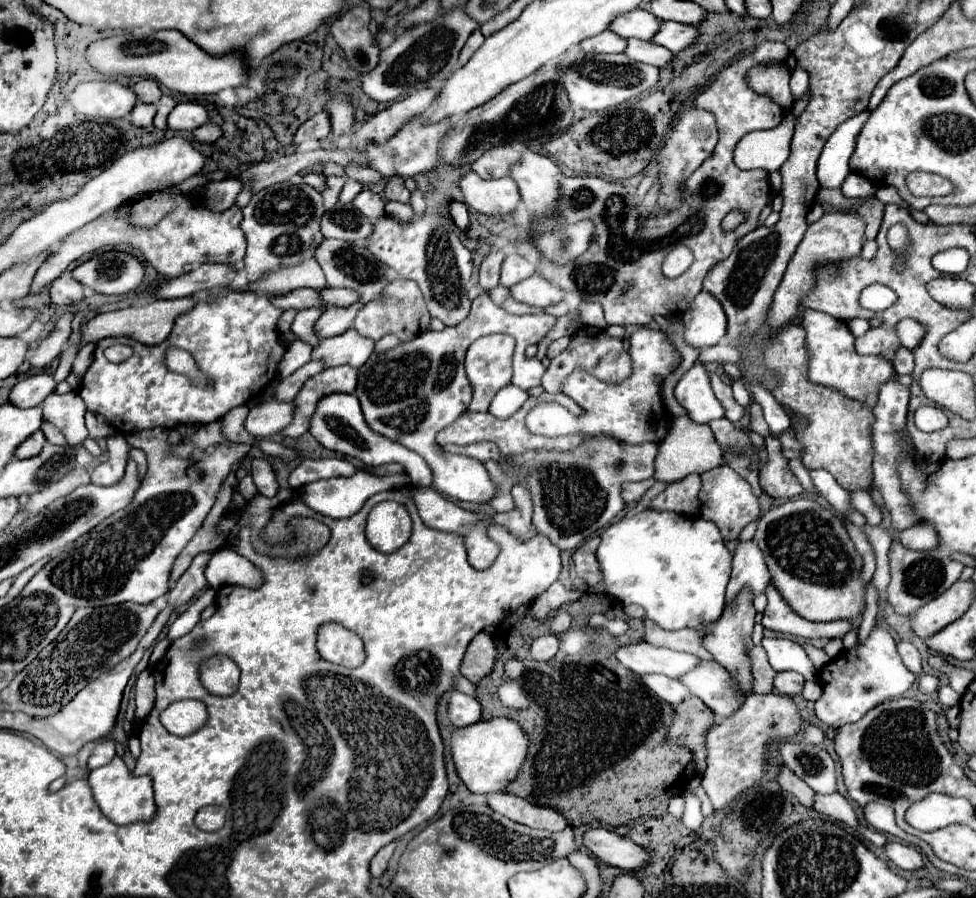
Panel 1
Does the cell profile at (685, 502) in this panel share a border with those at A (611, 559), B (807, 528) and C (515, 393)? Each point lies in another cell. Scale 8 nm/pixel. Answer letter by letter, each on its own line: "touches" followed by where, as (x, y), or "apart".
A: touches (673, 511)
B: apart
C: apart

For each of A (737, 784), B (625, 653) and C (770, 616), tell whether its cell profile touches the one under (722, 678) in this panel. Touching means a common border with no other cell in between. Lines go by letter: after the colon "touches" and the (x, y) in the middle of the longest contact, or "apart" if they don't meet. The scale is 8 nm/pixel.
A: touches (730, 714)
B: touches (691, 669)
C: apart

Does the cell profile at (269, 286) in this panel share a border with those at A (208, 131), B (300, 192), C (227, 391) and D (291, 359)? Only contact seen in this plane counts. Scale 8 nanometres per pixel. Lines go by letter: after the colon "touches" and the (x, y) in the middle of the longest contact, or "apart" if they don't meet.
A: apart
B: touches (280, 269)
C: touches (256, 291)
D: apart

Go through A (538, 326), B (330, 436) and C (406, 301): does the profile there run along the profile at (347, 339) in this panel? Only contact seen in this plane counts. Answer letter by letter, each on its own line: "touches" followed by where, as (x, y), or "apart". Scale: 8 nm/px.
A: touches (365, 361)
B: apart
C: touches (361, 334)

